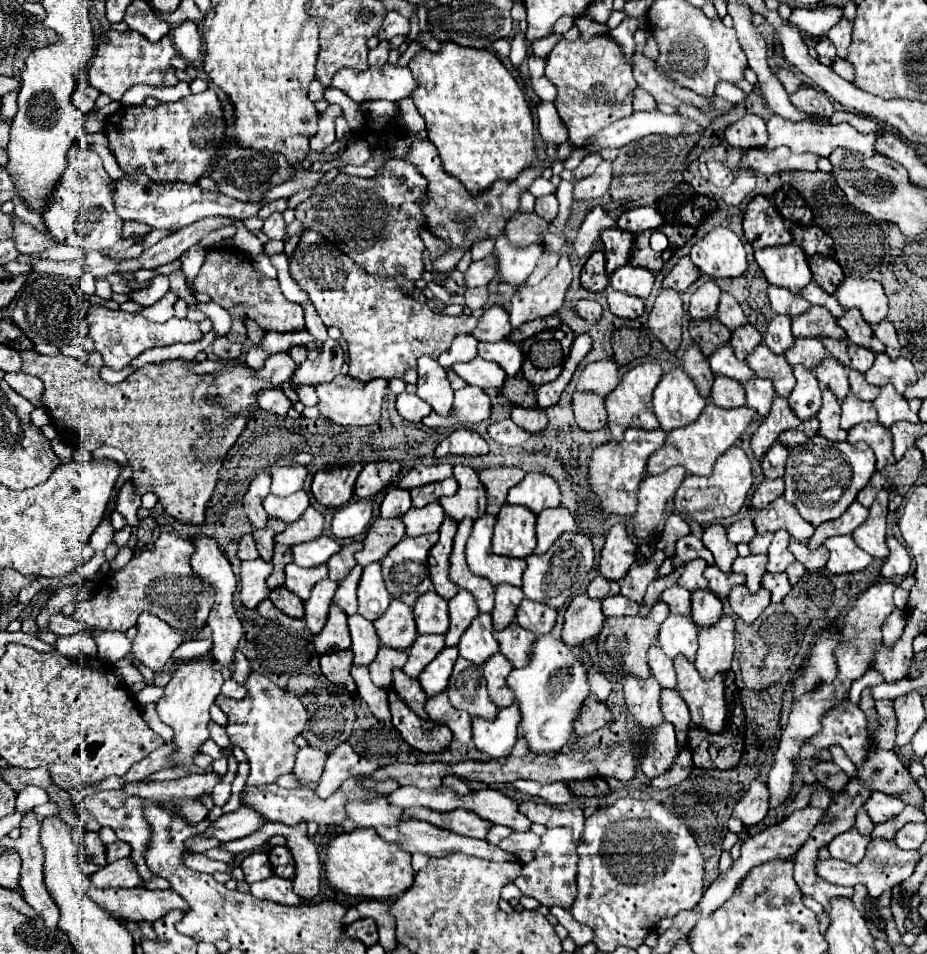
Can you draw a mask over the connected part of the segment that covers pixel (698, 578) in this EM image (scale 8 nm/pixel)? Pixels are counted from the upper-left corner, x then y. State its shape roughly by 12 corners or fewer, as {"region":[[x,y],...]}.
{"region":[[693,559],[685,565],[679,585],[695,591],[707,589],[703,577],[707,563]]}

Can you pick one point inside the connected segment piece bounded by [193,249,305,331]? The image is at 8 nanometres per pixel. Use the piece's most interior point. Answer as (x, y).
(227, 275)

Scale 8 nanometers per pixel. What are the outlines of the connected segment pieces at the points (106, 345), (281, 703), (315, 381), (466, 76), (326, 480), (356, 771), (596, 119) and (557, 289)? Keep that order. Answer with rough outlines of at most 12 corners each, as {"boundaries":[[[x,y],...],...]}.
{"boundaries":[[[91,305],[87,321],[107,367],[153,347],[203,337],[197,323]],[[249,671],[245,699],[219,695],[249,785],[293,771],[307,711]],[[335,339],[323,343],[317,359],[305,361],[293,385],[319,385],[339,375],[343,349]],[[495,53],[409,61],[445,173],[473,197],[533,165],[531,109]],[[363,465],[317,471],[313,497],[325,507],[345,505]],[[341,743],[327,757],[317,787],[329,797],[347,777],[377,771],[377,763]],[[609,35],[561,39],[545,75],[569,141],[633,113],[631,65]],[[569,257],[539,285],[517,287],[513,329],[557,313],[573,277]]]}

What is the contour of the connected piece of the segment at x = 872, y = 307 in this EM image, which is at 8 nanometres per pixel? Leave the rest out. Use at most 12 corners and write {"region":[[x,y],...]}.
{"region":[[845,277],[835,297],[877,325],[887,317],[879,281]]}

